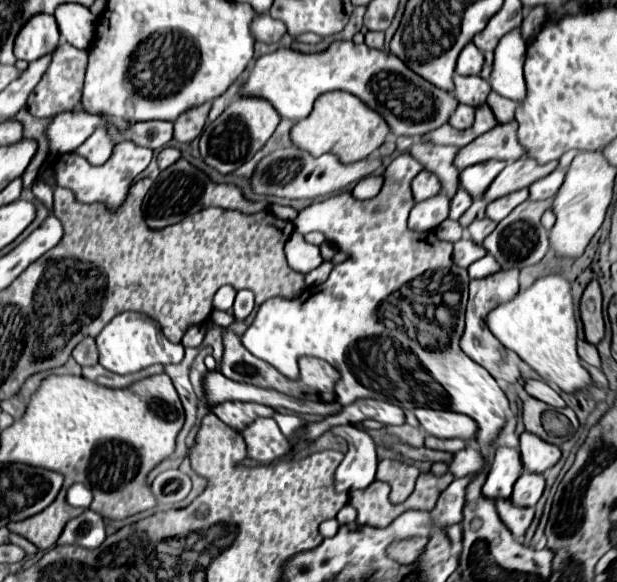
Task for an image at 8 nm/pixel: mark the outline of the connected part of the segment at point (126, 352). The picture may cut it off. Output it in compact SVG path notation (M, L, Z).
M139 312L117 314L95 338L99 350L99 364L117 374L133 374L151 364L179 364L183 360L183 346L169 342L159 324Z

